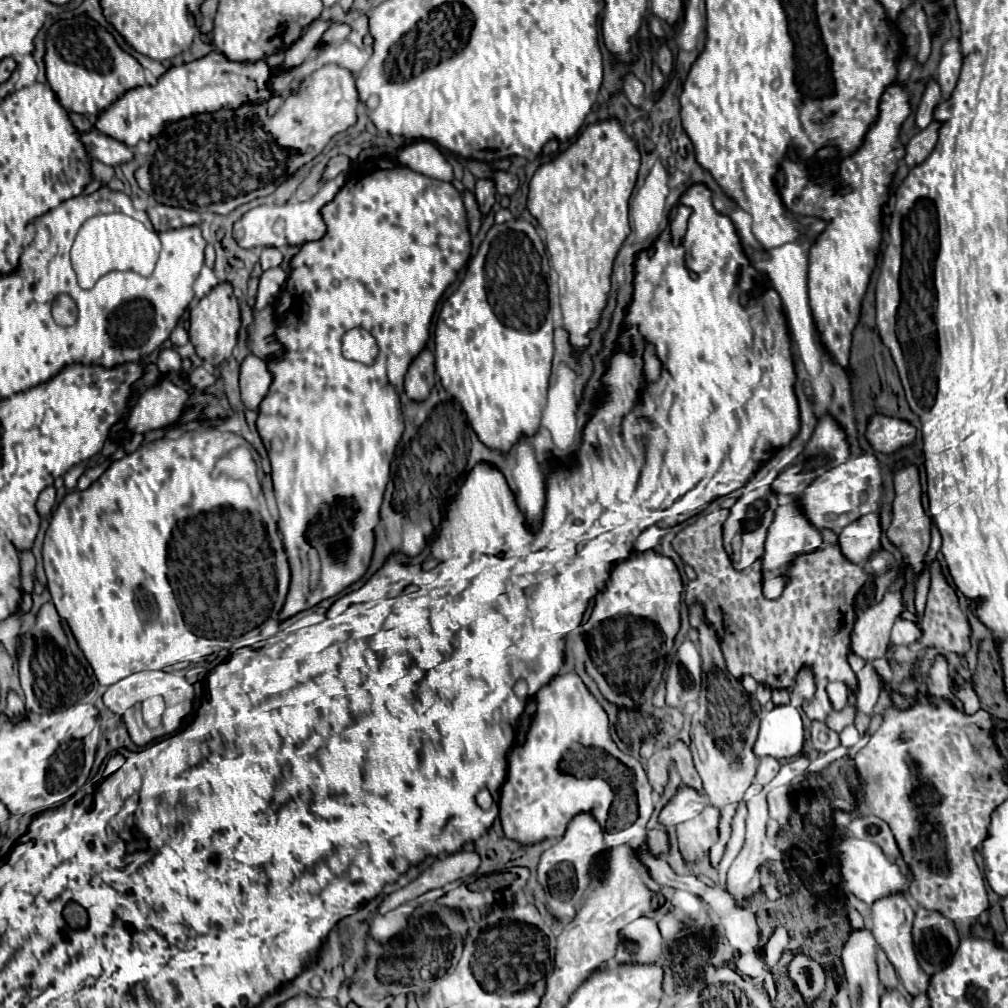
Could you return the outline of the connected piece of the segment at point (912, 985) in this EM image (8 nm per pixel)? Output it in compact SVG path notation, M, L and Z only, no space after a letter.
M890 894L890 898L878 898L878 902L870 904L870 914L872 914L872 934L876 942L882 946L882 950L888 954L890 962L894 964L900 980L904 982L906 990L916 996L928 988L928 976L920 970L914 944L912 944L912 920L914 920L914 910L912 904L908 902L906 894Z

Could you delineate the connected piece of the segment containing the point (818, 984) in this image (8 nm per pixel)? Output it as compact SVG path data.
M798 954L790 966L790 980L796 984L804 1002L812 1006L814 1000L822 994L826 978L824 968L816 960L808 958L806 954Z

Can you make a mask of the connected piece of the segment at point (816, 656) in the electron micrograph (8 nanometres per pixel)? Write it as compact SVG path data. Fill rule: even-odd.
M716 508L696 518L672 540L674 550L690 564L698 578L686 588L686 602L704 604L706 620L714 626L722 652L726 656L728 670L742 678L750 674L756 682L768 688L794 686L794 674L802 666L810 666L816 682L816 694L810 702L802 704L802 710L810 720L824 720L830 712L830 700L826 696L826 684L842 680L850 688L856 688L856 674L850 668L846 656L850 654L850 632L854 628L856 594L870 582L870 576L856 564L848 562L838 546L838 536L824 530L824 544L812 554L798 556L788 572L788 586L778 600L768 600L762 594L762 566L756 560L746 570L736 570L722 546L722 524L728 518L728 510ZM712 614L720 618L710 620Z

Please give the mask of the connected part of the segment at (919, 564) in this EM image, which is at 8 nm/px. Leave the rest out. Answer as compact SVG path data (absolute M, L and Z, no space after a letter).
M906 466L896 470L894 476L894 488L896 488L896 498L894 498L894 518L890 528L886 530L888 540L904 554L908 568L912 568L914 574L920 574L924 570L924 558L930 550L930 518L926 516L922 508L922 486L920 486L920 476L916 466Z

